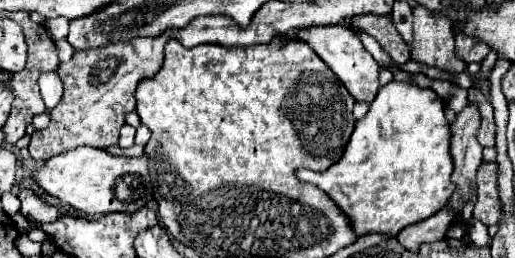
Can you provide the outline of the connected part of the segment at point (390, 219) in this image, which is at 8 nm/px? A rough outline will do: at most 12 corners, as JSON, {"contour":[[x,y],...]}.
{"contour":[[380,88],[342,158],[298,170],[356,234],[444,208],[450,122],[432,88]]}

